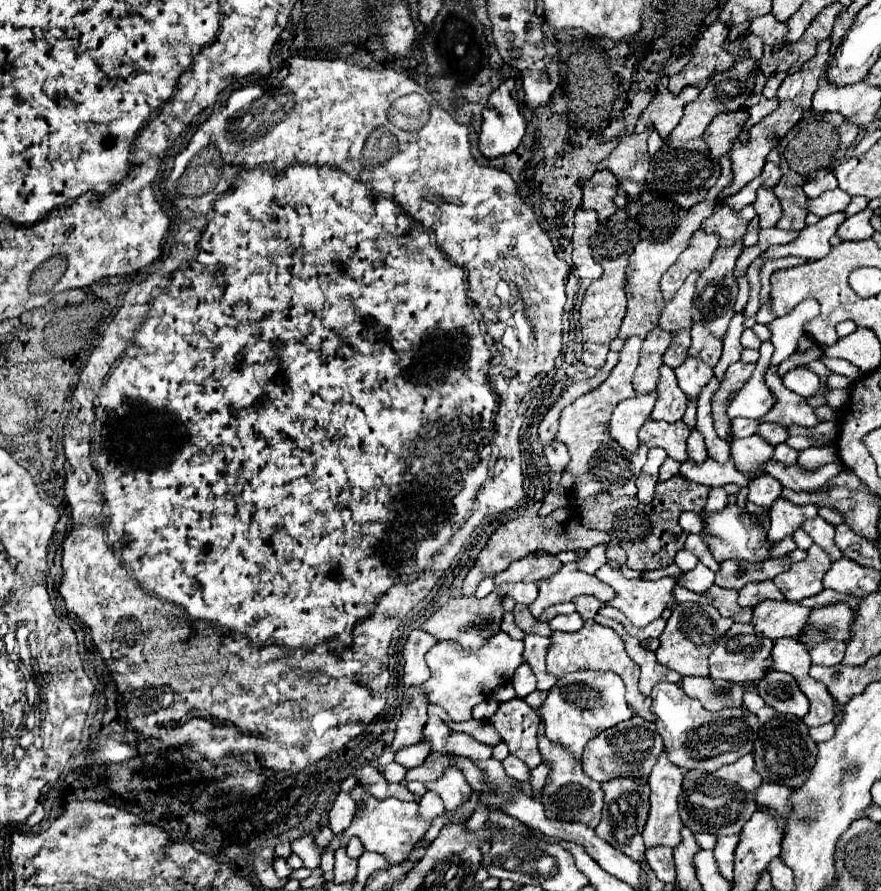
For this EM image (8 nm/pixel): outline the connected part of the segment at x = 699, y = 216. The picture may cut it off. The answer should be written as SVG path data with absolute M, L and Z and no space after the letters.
M724 155L720 159L722 163L722 173L716 181L716 185L712 189L708 189L708 197L704 197L704 201L700 201L700 205L692 205L692 209L688 209L688 213L680 219L680 225L676 227L676 231L666 239L666 241L640 241L634 249L634 253L630 255L630 263L628 263L628 269L626 269L626 297L628 297L628 311L626 311L626 317L624 317L624 323L620 327L620 335L612 341L610 349L612 351L620 351L624 347L624 341L632 335L638 335L638 337L646 337L648 331L652 331L656 325L658 325L658 319L660 319L660 313L664 309L664 299L662 299L662 291L660 291L660 277L668 271L670 265L676 263L676 259L680 257L680 253L688 247L688 241L692 237L694 231L700 229L700 223L712 215L716 203L720 201L720 193L722 189L730 187L732 185L732 161L728 155Z

